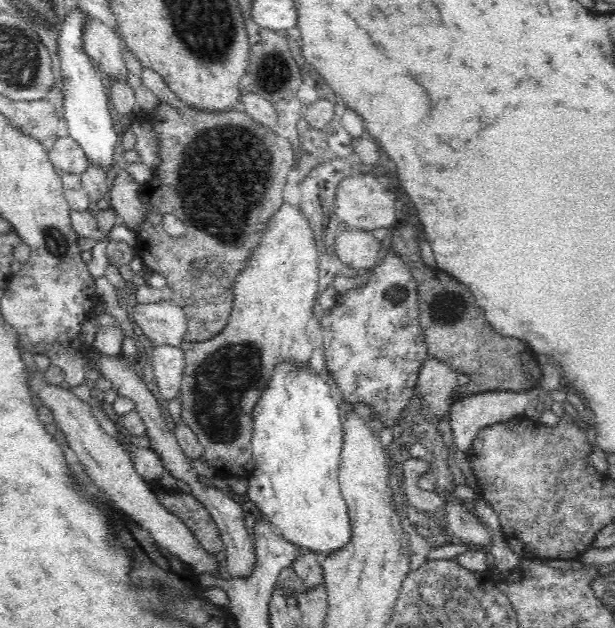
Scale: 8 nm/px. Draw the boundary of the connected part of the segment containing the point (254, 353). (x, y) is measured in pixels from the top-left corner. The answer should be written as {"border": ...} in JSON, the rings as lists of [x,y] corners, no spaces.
{"border":[[[285,202],[269,220],[267,231],[253,252],[249,268],[237,276],[233,304],[227,326],[217,336],[203,342],[183,341],[186,365],[180,389],[181,417],[195,432],[203,447],[203,458],[215,469],[216,476],[248,478],[255,470],[251,440],[254,434],[254,413],[269,389],[275,370],[288,362],[296,372],[311,364],[313,346],[307,335],[307,323],[315,318],[314,302],[318,292],[318,258],[313,231],[301,209]]]}

